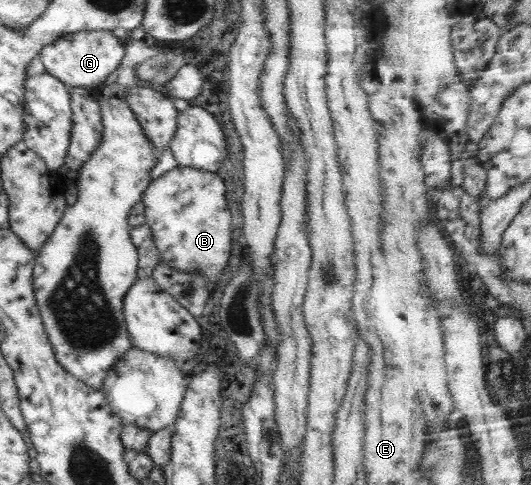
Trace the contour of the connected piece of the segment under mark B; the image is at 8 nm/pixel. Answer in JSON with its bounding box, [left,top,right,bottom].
[143,166,231,295]

